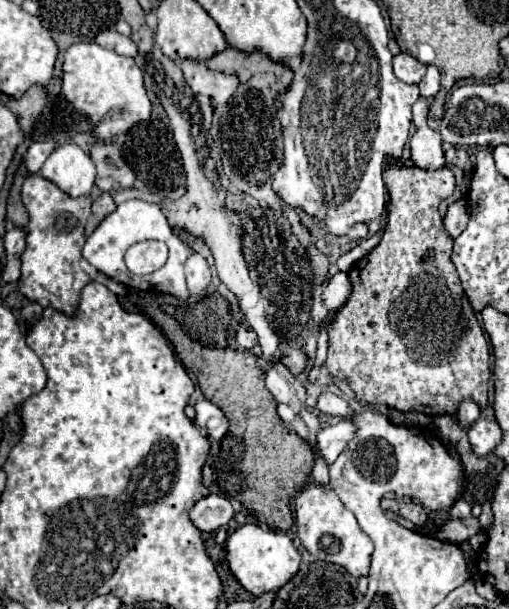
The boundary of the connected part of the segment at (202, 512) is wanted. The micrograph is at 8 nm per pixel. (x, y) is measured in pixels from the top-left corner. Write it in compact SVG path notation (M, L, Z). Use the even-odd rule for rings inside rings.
M209 494L195 502L195 506L189 512L189 518L193 526L201 532L215 532L221 526L227 526L233 518L235 510L231 502L225 496Z

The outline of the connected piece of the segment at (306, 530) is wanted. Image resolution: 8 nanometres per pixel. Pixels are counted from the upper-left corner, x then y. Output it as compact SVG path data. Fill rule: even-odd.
M313 486L303 490L295 500L295 520L297 520L297 536L311 556L331 564L339 564L345 570L349 570L349 574L355 578L369 574L373 542L357 526L353 514L343 506L343 502L329 486Z

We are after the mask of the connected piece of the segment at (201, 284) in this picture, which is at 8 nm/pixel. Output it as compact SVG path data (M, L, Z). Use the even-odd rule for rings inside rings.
M193 252L185 262L185 276L190 294L199 295L211 284L211 266L199 252Z

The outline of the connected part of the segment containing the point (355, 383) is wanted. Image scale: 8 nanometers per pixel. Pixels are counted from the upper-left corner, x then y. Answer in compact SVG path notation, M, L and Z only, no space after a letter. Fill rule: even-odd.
M389 166L383 174L385 184L389 188L389 212L387 212L387 226L385 226L385 234L381 238L381 242L367 254L363 256L351 270L349 270L349 280L351 280L351 294L349 300L335 312L333 322L327 322L327 334L329 334L329 350L327 350L327 360L325 360L325 368L329 370L331 376L343 380L349 384L349 388L357 394L357 398L361 402L367 404L377 404L377 406L387 406L387 408L395 408L399 412L423 412L429 416L443 416L443 414L455 414L459 404L463 400L473 400L479 408L487 406L487 392L489 392L489 378L491 378L491 370L489 370L489 350L487 350L487 340L483 336L483 328L477 320L475 310L471 308L471 302L461 286L459 274L453 266L453 262L449 260L451 248L453 248L453 238L447 234L445 224L443 224L443 216L439 214L439 204L441 200L449 198L455 192L455 174L449 168L439 168L439 170L423 170L417 166ZM427 248L435 250L435 260L431 264L421 262L421 256L425 254Z

